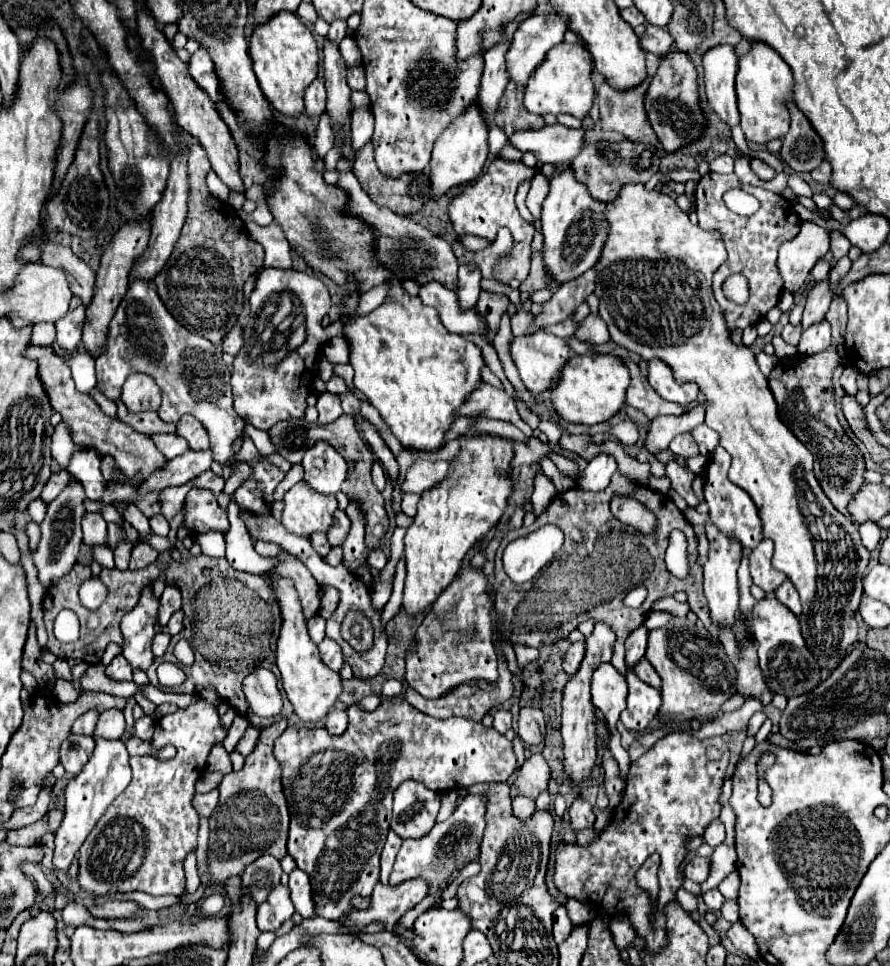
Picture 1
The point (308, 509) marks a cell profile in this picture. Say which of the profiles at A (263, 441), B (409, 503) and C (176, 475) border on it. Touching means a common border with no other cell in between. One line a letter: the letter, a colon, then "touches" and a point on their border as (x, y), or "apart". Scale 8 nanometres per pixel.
A: apart
B: apart
C: apart

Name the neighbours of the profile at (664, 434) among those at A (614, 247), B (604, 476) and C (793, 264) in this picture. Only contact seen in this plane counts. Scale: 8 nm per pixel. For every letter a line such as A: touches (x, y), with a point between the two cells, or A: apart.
A: touches (704, 411)
B: apart
C: apart

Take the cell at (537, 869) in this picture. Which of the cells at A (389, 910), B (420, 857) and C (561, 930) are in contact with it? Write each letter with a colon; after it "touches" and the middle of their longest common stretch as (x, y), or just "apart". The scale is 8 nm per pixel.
A: apart
B: touches (480, 844)
C: touches (552, 915)

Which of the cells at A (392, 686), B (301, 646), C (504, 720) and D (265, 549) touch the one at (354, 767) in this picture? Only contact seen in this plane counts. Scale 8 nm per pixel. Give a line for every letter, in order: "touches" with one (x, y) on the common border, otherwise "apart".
A: touches (391, 697)
B: touches (310, 725)
C: touches (497, 730)
D: apart

